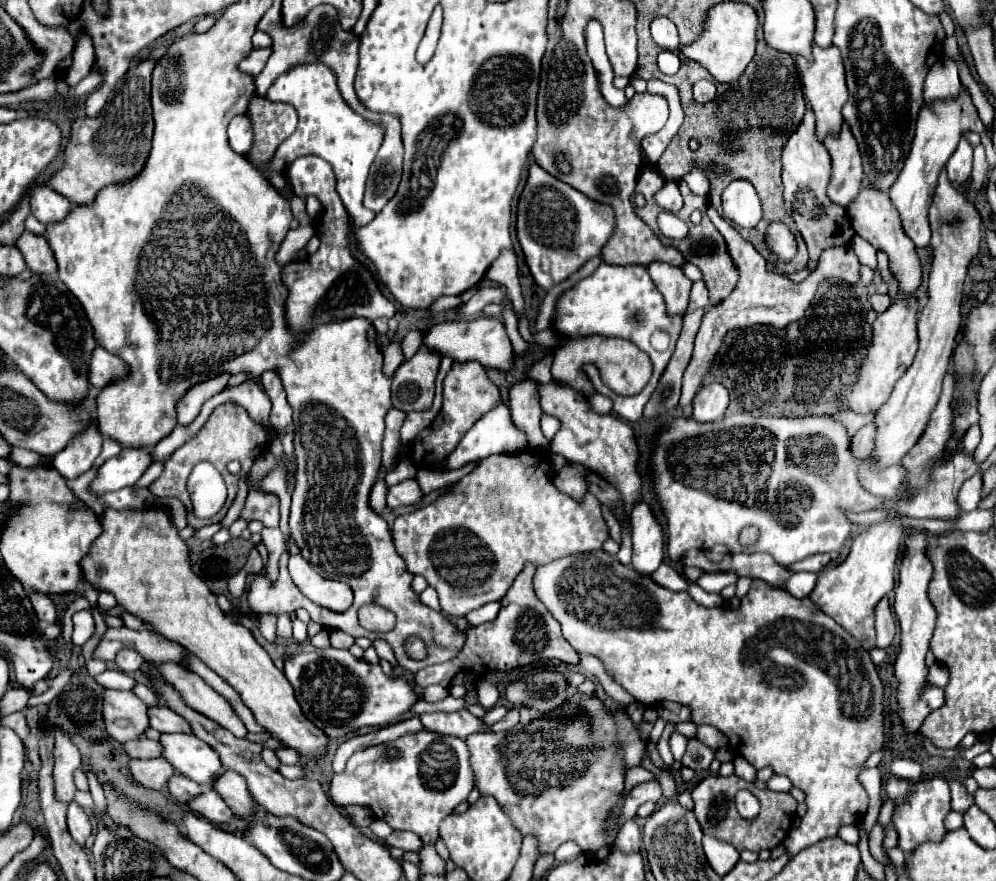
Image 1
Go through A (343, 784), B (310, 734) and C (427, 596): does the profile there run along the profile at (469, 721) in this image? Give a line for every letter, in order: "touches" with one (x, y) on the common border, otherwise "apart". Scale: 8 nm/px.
A: touches (444, 734)
B: apart
C: apart

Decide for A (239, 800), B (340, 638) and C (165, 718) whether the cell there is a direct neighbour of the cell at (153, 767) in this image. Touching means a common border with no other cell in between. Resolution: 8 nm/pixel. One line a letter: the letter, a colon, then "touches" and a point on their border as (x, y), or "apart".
A: apart
B: apart
C: apart

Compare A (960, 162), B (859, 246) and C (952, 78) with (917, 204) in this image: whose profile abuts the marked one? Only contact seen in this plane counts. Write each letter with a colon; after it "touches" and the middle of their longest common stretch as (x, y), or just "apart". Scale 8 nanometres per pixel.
A: touches (953, 153)
B: apart
C: touches (945, 99)

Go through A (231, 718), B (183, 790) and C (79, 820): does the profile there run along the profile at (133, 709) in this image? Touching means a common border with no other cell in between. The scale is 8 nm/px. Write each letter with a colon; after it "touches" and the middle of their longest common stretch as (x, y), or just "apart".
A: apart
B: apart
C: apart

